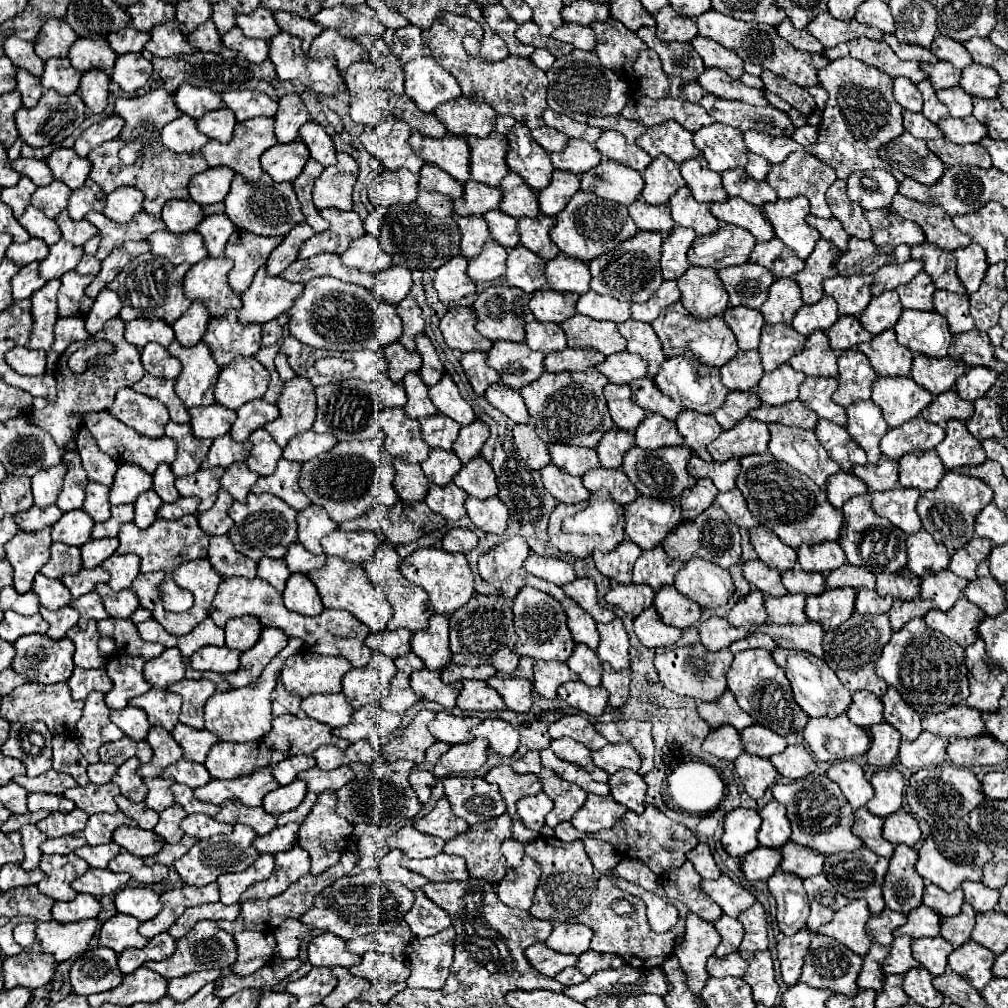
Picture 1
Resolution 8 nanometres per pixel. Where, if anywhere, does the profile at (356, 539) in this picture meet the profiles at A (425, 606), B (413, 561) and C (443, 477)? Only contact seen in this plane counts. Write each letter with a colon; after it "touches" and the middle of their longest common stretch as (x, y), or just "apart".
A: touches (373, 553)
B: apart
C: apart

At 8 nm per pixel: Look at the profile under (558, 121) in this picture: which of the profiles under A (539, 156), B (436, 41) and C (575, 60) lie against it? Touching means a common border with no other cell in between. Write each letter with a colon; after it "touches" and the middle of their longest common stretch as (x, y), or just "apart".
A: apart
B: touches (552, 127)
C: touches (567, 116)

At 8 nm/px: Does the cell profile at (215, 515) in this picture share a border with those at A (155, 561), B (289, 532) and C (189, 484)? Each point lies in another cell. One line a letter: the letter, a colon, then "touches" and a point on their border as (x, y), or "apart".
A: touches (199, 526)
B: touches (230, 517)
C: touches (213, 503)

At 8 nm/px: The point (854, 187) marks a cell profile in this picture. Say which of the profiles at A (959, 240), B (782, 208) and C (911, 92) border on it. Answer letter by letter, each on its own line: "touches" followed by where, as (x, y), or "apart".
A: touches (892, 198)
B: apart
C: apart

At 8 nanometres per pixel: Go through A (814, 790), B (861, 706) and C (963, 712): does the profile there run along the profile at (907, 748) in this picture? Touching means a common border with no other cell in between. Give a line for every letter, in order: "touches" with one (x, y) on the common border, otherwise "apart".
A: apart
B: apart
C: touches (935, 734)

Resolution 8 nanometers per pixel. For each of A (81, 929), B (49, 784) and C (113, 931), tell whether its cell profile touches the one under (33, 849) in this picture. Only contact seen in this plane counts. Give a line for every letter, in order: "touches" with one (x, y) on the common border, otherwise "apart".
A: apart
B: apart
C: apart

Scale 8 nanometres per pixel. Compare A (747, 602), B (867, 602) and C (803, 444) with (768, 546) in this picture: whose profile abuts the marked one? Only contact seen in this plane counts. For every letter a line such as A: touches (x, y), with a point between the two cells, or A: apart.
A: apart
B: apart
C: apart

